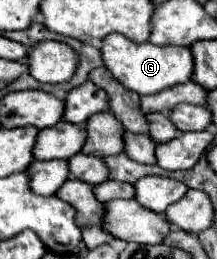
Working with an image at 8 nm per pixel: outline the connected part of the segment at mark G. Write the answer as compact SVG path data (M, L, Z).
M109 34L103 38L101 58L103 58L105 68L113 74L115 80L119 80L119 84L123 84L125 88L129 88L141 96L155 94L155 92L175 86L175 84L183 84L193 74L193 56L191 56L189 48L153 46L151 42L135 44L121 34Z

